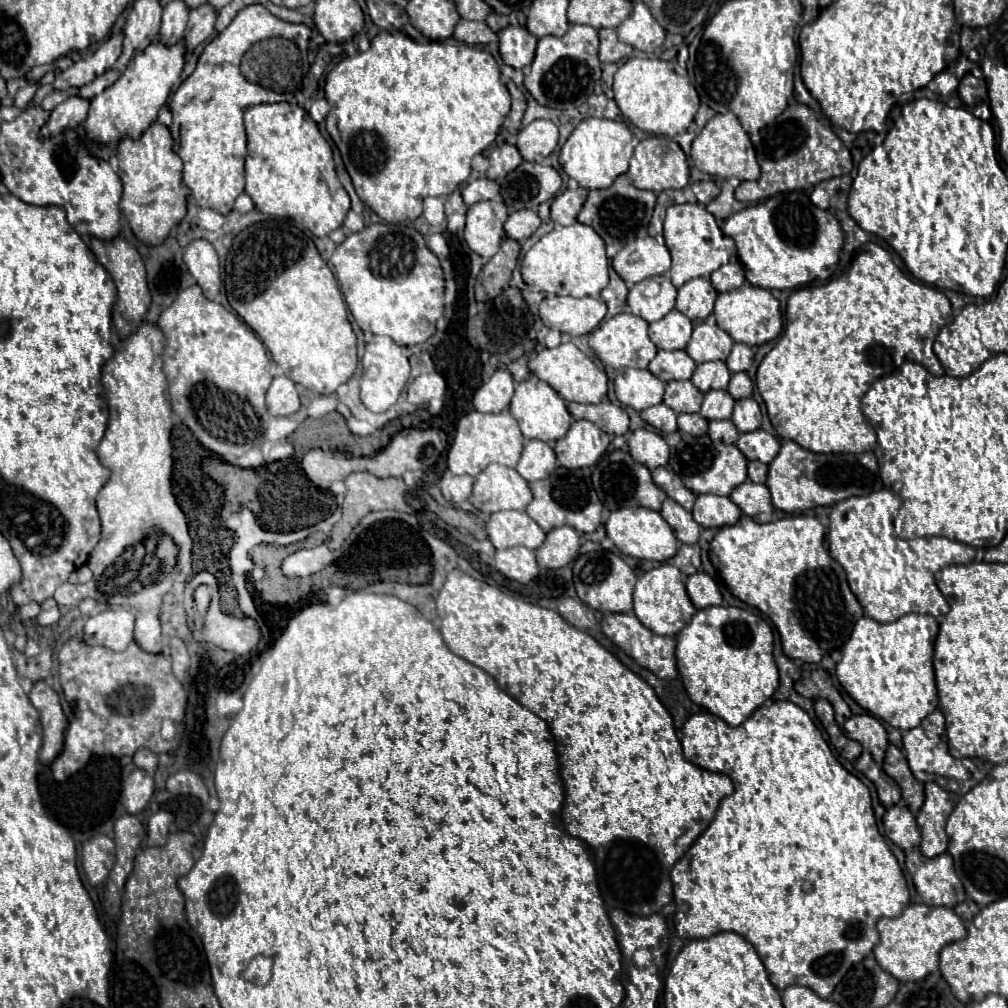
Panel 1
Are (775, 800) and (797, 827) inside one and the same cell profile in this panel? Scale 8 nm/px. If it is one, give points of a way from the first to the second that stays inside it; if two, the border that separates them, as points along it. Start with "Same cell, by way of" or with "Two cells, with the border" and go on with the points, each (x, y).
Same cell, by way of (788, 814)

